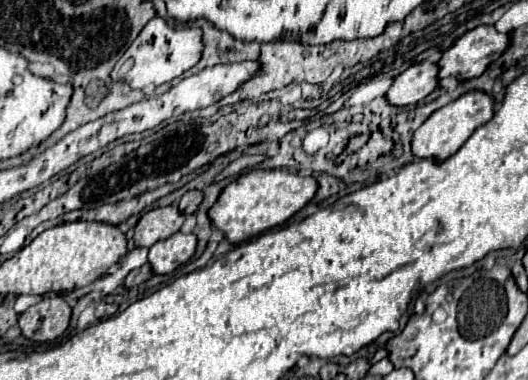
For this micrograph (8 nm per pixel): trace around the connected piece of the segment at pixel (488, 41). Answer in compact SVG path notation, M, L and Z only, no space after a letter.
M479 25L467 31L461 39L447 49L439 61L439 79L459 75L461 81L483 75L483 71L505 53L509 35L499 33L493 25Z

